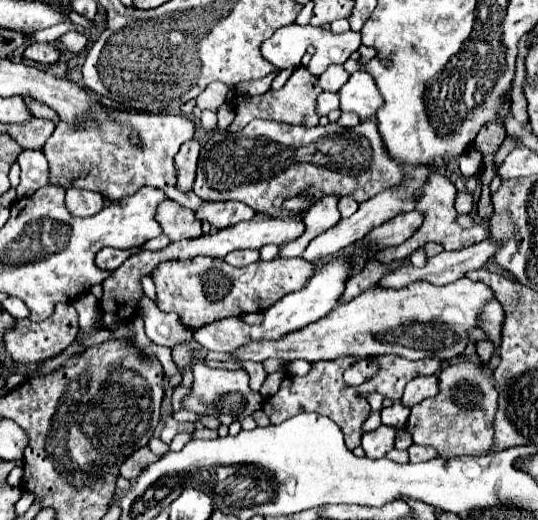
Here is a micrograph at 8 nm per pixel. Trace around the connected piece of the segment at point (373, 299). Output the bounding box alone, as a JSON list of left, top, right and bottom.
[232,277,494,363]

